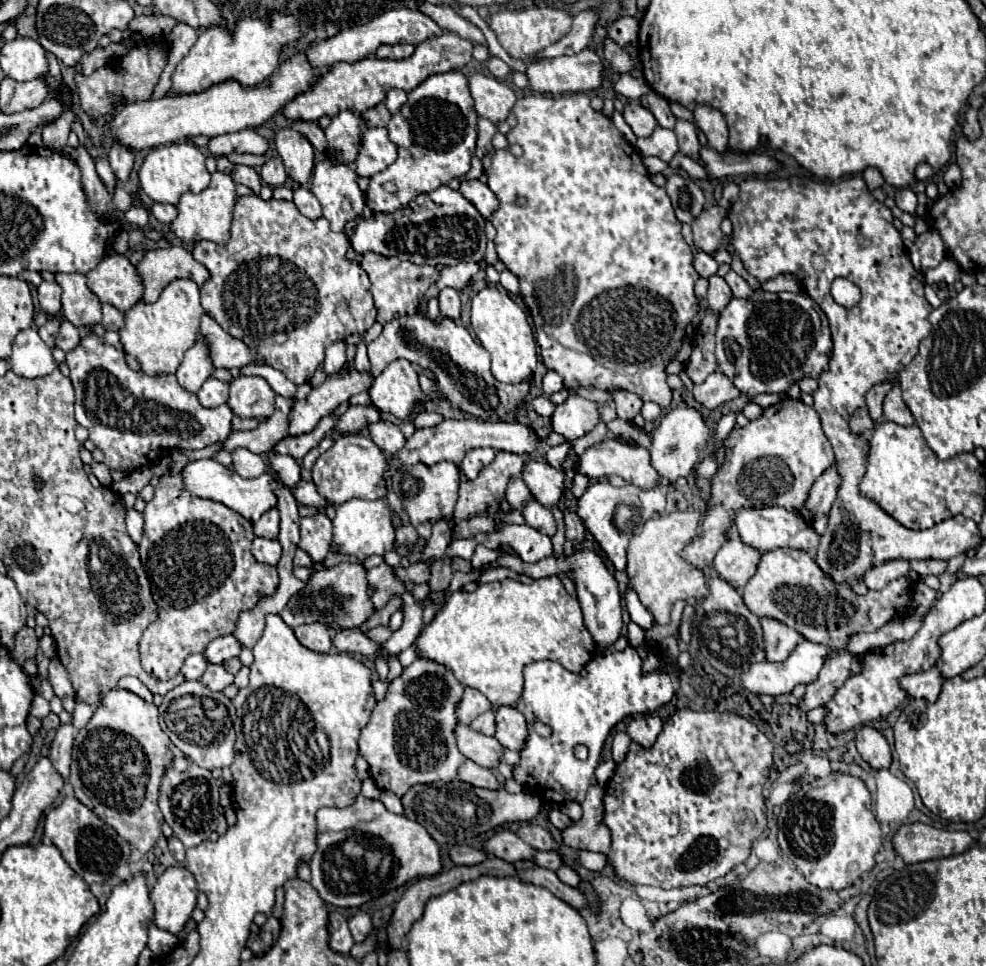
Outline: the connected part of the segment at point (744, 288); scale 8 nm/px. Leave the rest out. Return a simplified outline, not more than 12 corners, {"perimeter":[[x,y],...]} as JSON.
{"perimeter":[[732,269],[724,277],[734,297],[750,297],[752,287]]}

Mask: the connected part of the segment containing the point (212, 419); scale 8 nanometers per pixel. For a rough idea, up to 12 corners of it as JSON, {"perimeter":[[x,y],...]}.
{"perimeter":[[102,337],[66,353],[76,421],[110,471],[230,433],[176,375]]}

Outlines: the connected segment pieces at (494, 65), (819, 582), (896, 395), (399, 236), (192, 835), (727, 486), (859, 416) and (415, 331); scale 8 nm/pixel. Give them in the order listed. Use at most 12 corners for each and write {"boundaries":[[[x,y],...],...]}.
{"boundaries":[[[498,57],[488,59],[488,69],[496,79],[506,79],[510,67]],[[772,549],[744,603],[842,651],[906,617],[900,577],[858,595],[808,551]],[[900,385],[884,399],[884,419],[914,425],[914,415],[902,399]],[[448,185],[358,221],[356,253],[482,261],[486,219]],[[174,757],[158,805],[184,847],[216,829],[218,785]],[[782,399],[726,439],[704,569],[742,507],[798,511],[834,463],[820,417]],[[858,409],[850,419],[854,433],[872,433],[868,409]],[[446,317],[384,325],[372,377],[396,357],[430,369],[454,407],[484,421],[516,411],[488,351]]]}

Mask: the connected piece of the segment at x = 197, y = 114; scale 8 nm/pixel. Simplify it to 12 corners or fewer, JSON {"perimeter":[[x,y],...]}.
{"perimeter":[[304,53],[268,85],[226,81],[128,103],[106,127],[132,151],[260,127],[318,75]]}

